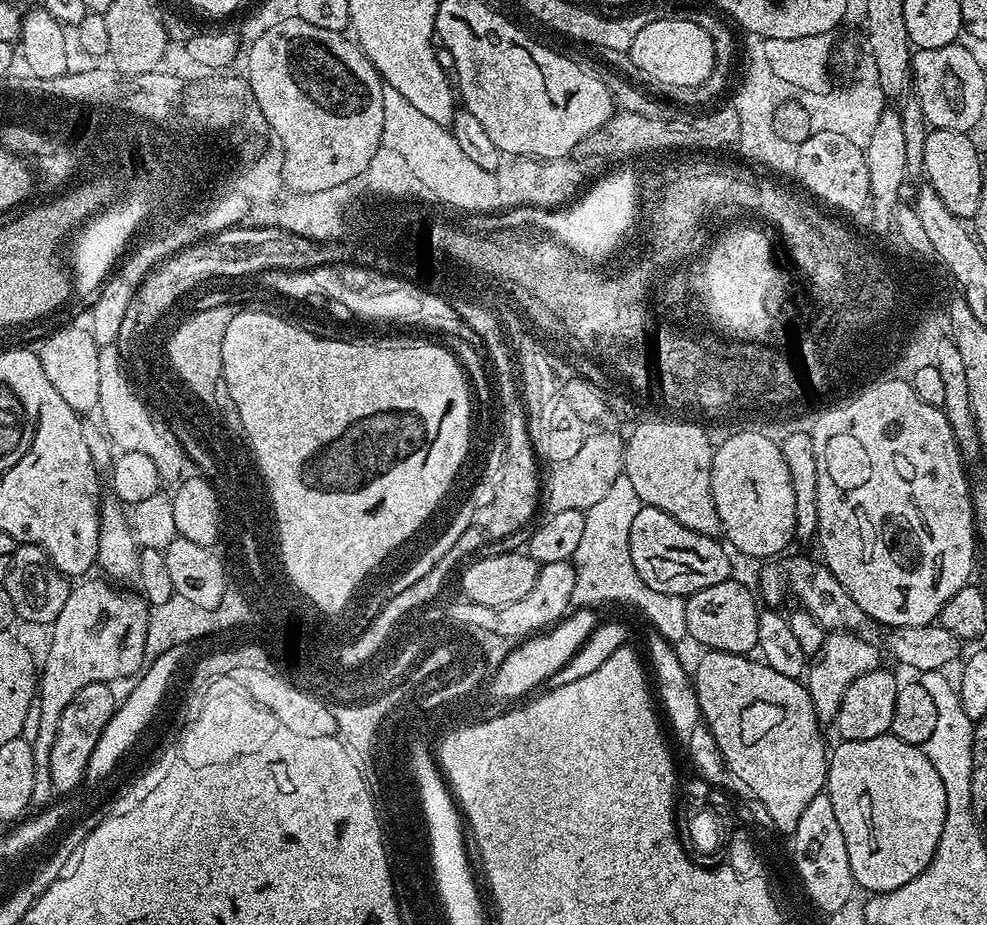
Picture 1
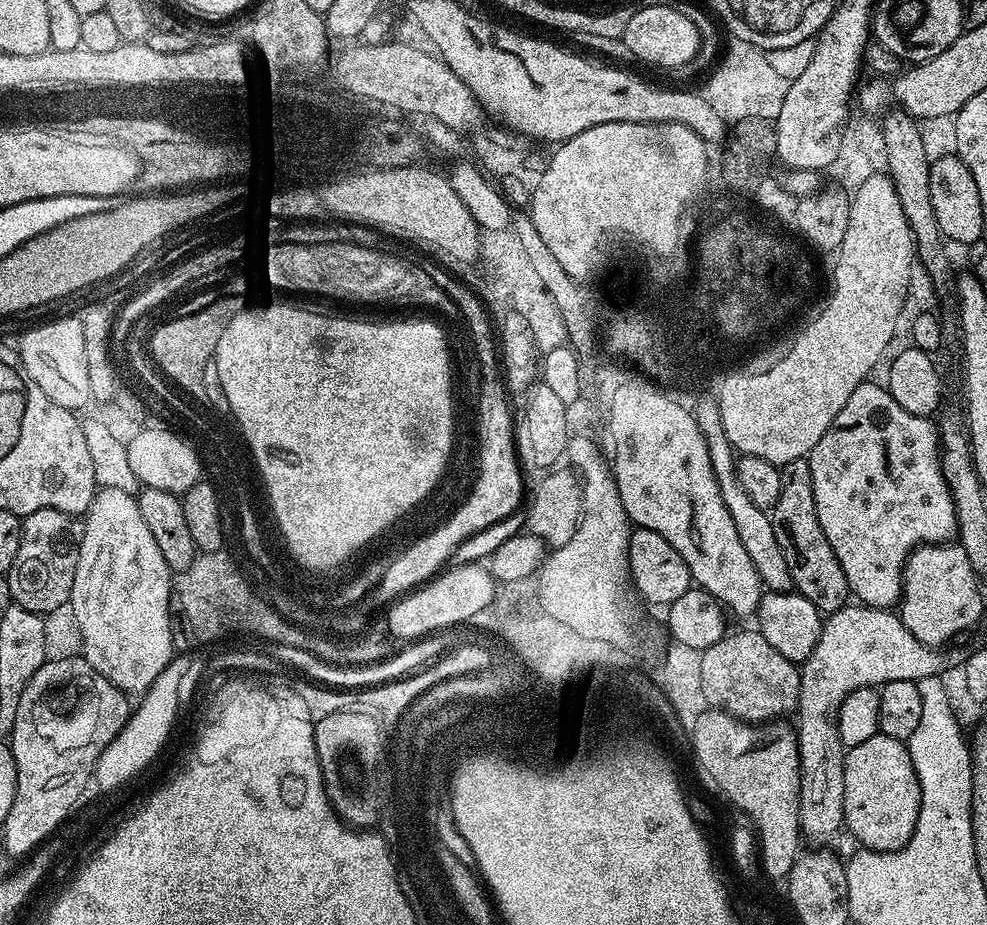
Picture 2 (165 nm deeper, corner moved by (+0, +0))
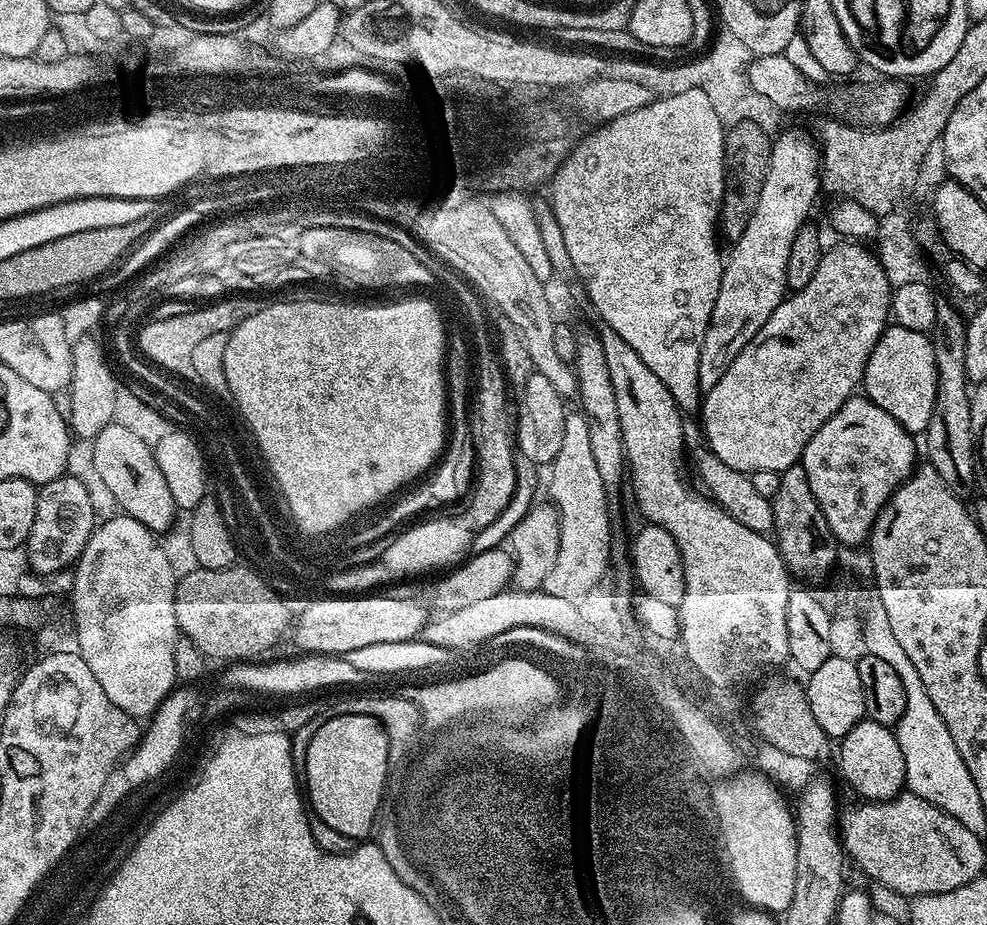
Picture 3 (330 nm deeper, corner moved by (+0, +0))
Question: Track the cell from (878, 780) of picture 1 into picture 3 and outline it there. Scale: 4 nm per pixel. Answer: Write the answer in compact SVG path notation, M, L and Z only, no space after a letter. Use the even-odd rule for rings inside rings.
M867 718L858 722L850 734L846 734L838 744L840 772L844 780L857 792L864 802L892 800L906 788L906 758L902 746L898 746L895 731L887 724L879 724Z

